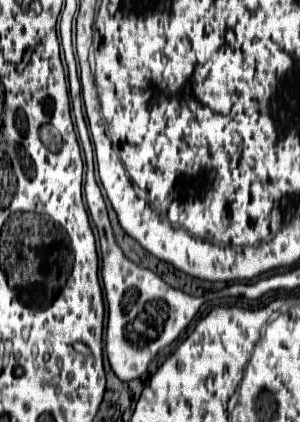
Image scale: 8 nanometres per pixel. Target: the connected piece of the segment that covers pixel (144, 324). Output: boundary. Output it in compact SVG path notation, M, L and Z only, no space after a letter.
M70 69L70 75L67 78L75 125L87 168L86 185L84 185L86 203L88 203L88 211L91 218L94 219L94 223L98 227L98 235L100 235L102 279L104 279L104 291L106 291L106 301L108 301L106 353L108 353L108 361L110 361L116 377L122 381L132 381L132 379L142 377L146 373L148 363L158 355L158 351L164 349L166 345L170 345L188 327L188 323L194 319L194 315L198 313L202 303L216 298L213 298L213 292L195 297L180 291L180 289L174 289L168 283L164 283L150 269L138 267L136 263L132 263L130 259L124 257L122 249L118 247L118 243L112 235L106 203L95 179L93 144L83 111L80 78L79 75L76 77L76 73L72 69Z

